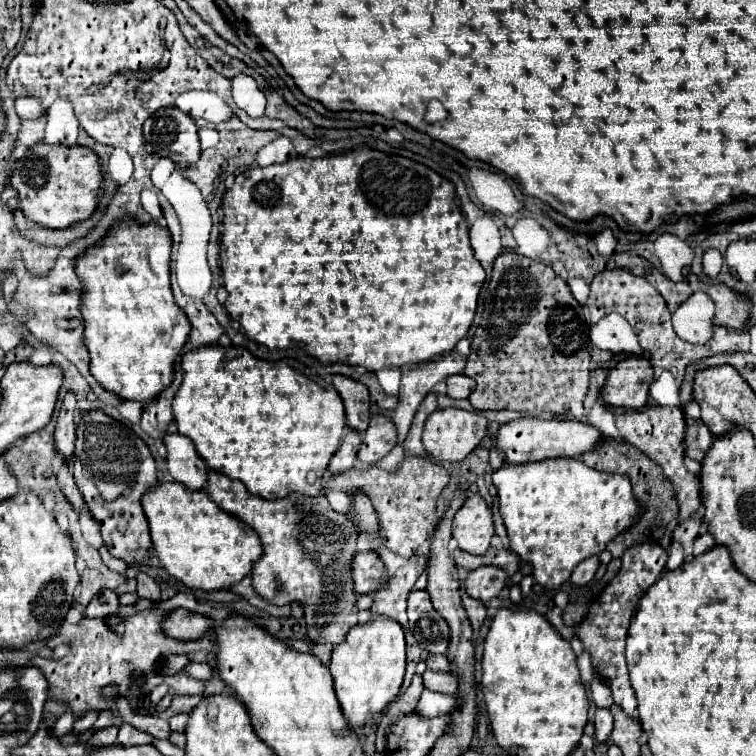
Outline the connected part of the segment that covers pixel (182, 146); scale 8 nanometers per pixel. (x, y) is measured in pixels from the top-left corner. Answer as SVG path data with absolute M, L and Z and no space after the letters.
M176 107L158 109L146 119L144 141L156 155L172 159L180 165L194 165L202 151L194 119Z

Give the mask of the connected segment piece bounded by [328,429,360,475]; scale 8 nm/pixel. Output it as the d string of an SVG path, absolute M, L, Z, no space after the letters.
M348 429L338 453L330 459L330 465L328 465L330 475L340 475L340 473L352 469L358 449L360 449L360 435L352 433L352 429Z

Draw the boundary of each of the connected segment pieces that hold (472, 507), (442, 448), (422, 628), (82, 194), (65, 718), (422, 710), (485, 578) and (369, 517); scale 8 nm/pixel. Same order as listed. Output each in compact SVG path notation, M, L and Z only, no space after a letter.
M474 493L466 499L452 523L452 537L462 551L472 555L482 555L490 549L490 539L494 535L492 511L486 501Z
M438 409L424 425L422 443L430 459L434 461L462 461L466 459L484 439L488 429L488 419L476 411L460 411L460 409Z
M412 591L408 595L408 621L416 641L430 655L446 655L450 629L446 619L432 607L428 591Z
M38 143L14 163L10 185L18 191L22 213L28 221L46 229L68 229L88 219L98 207L98 189L102 185L100 161L88 147Z
M64 713L52 727L52 737L62 737L66 733L72 731L72 725L74 725L74 717L72 713Z
M424 691L418 705L416 705L416 713L420 713L422 717L436 717L436 715L450 715L456 709L460 709L462 701L454 695L446 695L446 693L434 693L434 691Z
M488 565L488 567L480 567L476 571L470 571L466 581L464 581L464 589L472 599L486 603L500 593L506 579L508 577L502 569Z
M354 497L354 521L358 521L362 525L362 529L376 533L378 525L376 525L376 513L372 509L372 503L368 501L368 497Z

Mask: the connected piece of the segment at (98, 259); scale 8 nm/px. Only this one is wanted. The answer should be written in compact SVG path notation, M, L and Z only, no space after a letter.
M126 219L114 227L98 245L88 249L76 261L76 275L84 285L82 315L84 315L84 343L90 351L90 373L110 393L124 401L154 401L162 389L170 387L174 379L174 361L190 335L190 321L176 305L170 289L170 233L152 223L136 225Z

